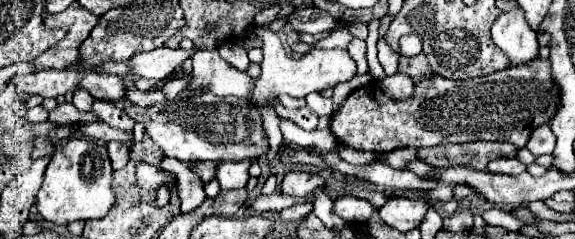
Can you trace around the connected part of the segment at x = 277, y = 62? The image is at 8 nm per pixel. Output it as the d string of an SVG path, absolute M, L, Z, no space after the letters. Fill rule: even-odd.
M254 26L254 32L262 38L264 46L264 60L262 60L262 76L256 80L254 94L250 96L250 102L254 102L260 110L262 108L272 108L266 98L278 96L278 94L288 94L288 96L308 96L310 92L322 92L326 88L334 88L336 84L350 82L356 76L356 62L348 54L348 50L342 48L332 48L332 50L310 50L306 56L300 60L294 60L286 54L282 48L278 36L264 26Z

